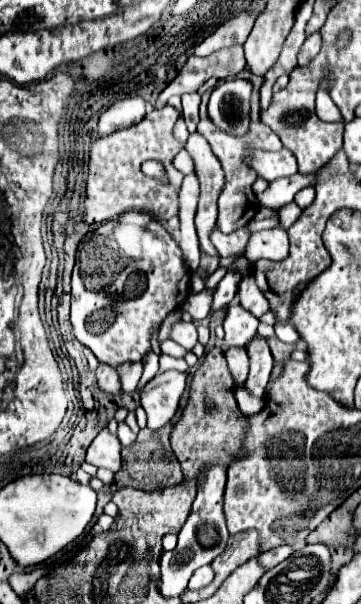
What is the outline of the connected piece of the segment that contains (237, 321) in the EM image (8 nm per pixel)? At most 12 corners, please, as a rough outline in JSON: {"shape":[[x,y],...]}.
{"shape":[[231,303],[223,321],[221,351],[245,347],[259,319]]}

